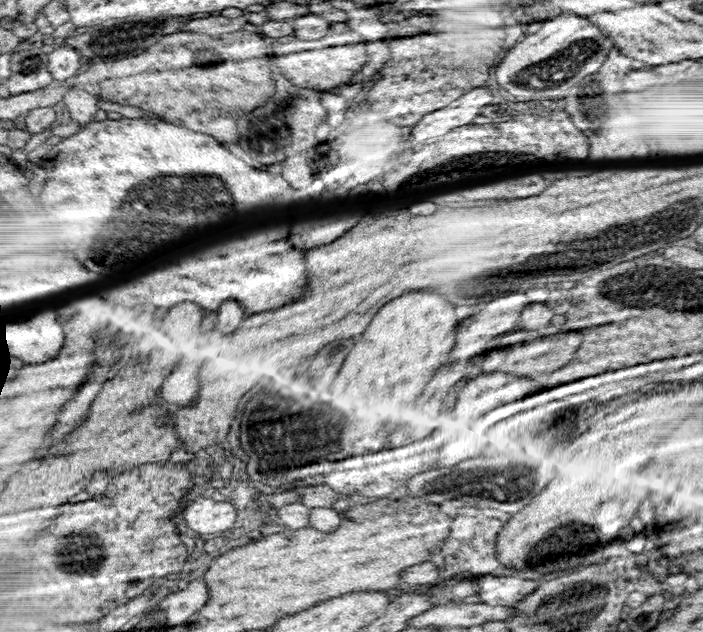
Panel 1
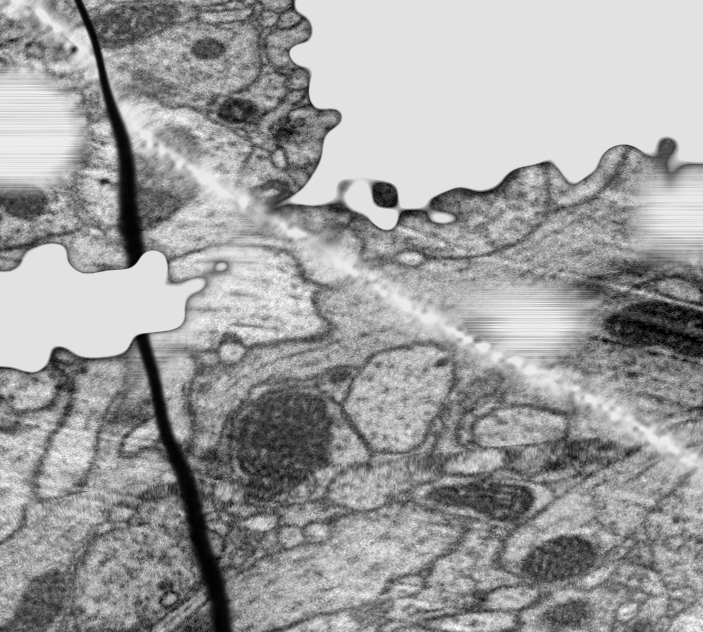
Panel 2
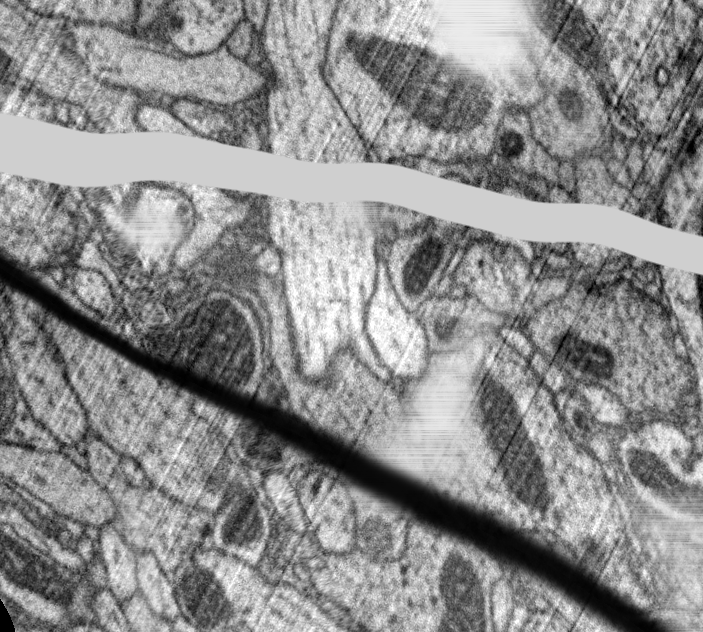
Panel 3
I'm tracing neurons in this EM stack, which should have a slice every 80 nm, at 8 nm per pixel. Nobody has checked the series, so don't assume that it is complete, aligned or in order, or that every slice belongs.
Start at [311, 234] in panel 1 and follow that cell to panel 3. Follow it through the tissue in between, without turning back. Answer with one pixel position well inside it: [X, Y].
[400, 342]

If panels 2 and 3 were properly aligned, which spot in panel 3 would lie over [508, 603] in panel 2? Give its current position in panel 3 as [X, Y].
[142, 562]

